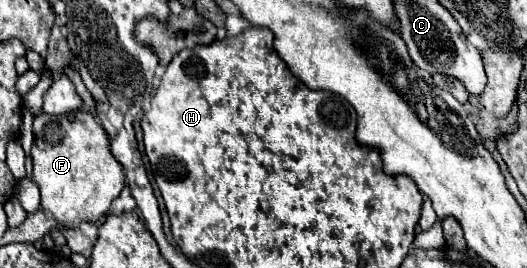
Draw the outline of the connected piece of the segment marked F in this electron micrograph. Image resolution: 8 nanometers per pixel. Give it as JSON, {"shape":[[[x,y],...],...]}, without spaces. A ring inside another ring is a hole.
{"shape":[[[40,112],[34,116],[32,132],[32,180],[40,188],[42,210],[52,214],[64,228],[78,228],[82,222],[96,222],[100,216],[106,216],[112,200],[118,198],[124,188],[124,172],[112,156],[108,136],[96,116],[78,112],[72,114],[72,118],[56,118]]]}

